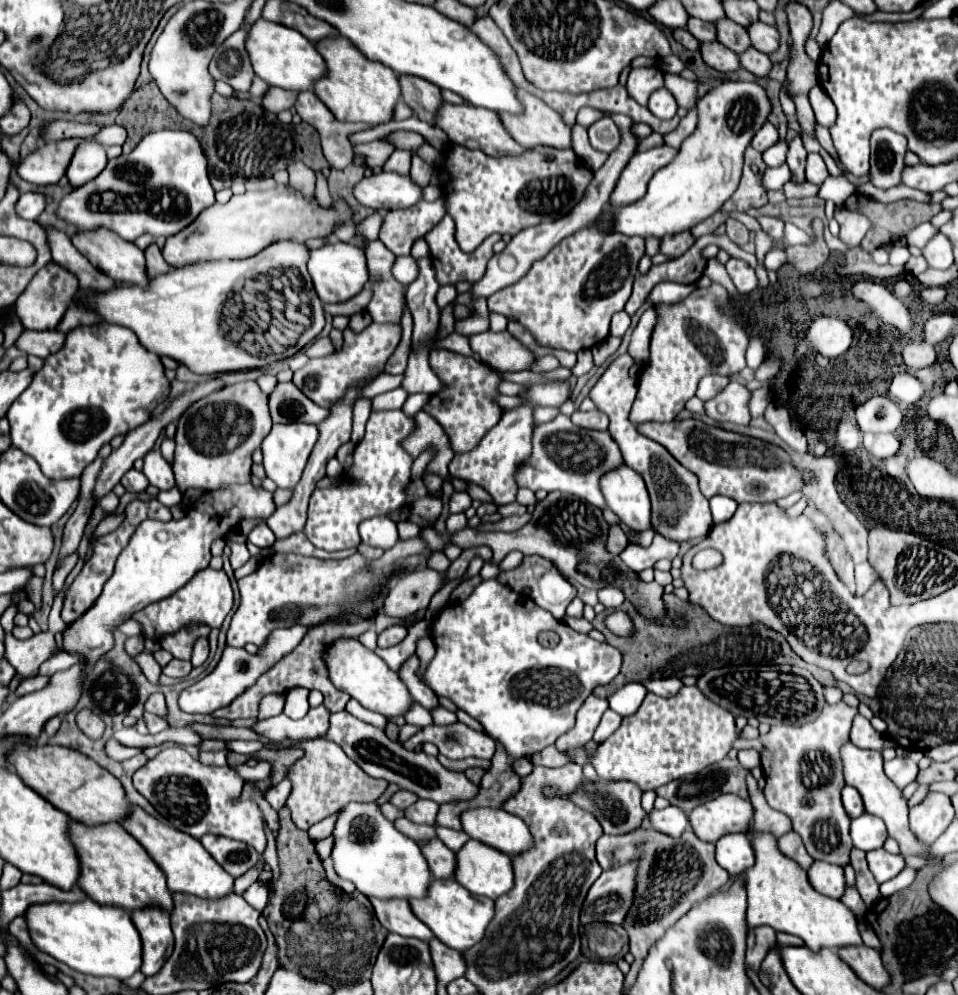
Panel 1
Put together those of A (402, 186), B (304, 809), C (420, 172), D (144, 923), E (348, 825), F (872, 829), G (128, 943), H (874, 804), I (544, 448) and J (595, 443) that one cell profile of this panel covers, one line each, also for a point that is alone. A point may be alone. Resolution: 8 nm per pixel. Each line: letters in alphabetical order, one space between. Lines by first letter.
A
B
C
D
E
F
G
H
I J

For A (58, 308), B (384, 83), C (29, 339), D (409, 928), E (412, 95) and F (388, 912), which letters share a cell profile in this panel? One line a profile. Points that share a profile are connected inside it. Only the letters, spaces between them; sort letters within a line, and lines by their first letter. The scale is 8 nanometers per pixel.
A
B
C
D F
E

